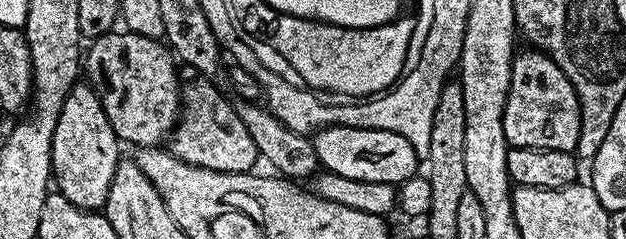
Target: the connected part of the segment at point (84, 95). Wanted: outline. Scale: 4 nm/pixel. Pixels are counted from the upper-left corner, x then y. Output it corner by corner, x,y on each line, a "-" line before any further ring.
76,83
61,107
61,115
57,119
57,127
53,131
51,176
54,188
61,195
65,195
65,199
69,199
69,203
73,203
78,209
102,210
106,206
109,187
113,183
113,175
121,160
119,148
121,148
119,136
113,131
109,119
105,115
105,107
101,103
101,99
95,94
90,84

